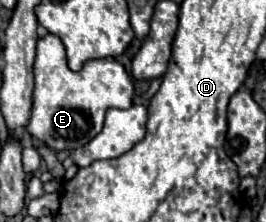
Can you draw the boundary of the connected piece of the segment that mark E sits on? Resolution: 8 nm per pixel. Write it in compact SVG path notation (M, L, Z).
M46 34L38 38L36 62L34 62L34 92L32 112L26 124L26 132L42 140L50 150L74 152L88 144L104 124L108 108L130 108L132 106L132 78L114 58L88 60L80 72L72 72L66 62L66 50L60 38Z

